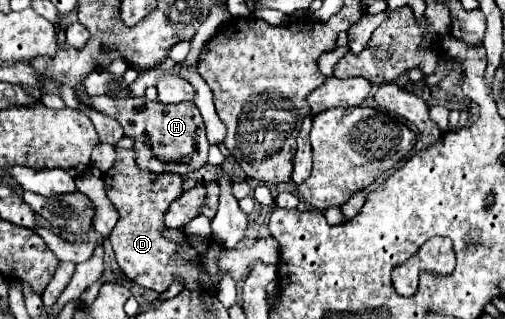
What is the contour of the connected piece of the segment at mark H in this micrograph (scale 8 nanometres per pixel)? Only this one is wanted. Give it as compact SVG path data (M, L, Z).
M82 94L80 102L90 106L106 116L112 116L120 122L126 136L132 136L136 148L150 148L150 152L136 152L138 166L150 172L176 172L188 174L206 164L208 158L208 140L204 132L202 116L194 102L180 102L180 104L162 104L150 102L146 98L128 98L128 100L114 100L110 96L88 96Z

